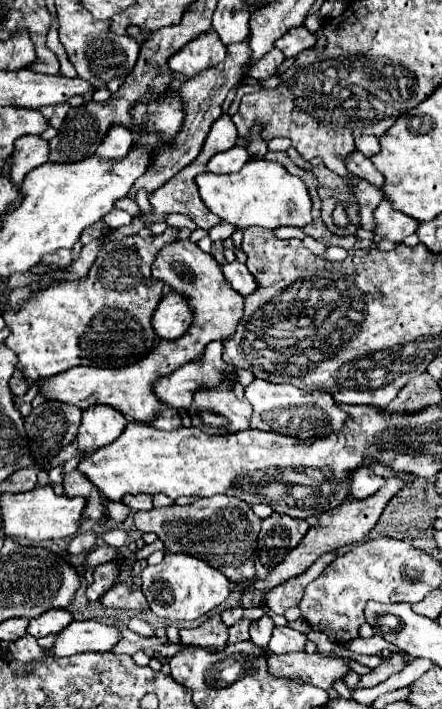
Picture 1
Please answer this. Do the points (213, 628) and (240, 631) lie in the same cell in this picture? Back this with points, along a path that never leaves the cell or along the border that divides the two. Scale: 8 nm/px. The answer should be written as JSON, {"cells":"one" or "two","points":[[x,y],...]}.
{"cells":"two","points":[[228,627],[228,643]]}

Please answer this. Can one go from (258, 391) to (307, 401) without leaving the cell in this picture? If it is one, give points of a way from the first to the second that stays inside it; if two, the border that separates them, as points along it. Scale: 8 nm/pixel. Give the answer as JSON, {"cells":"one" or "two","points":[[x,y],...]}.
{"cells":"one","points":[[281,399]]}

